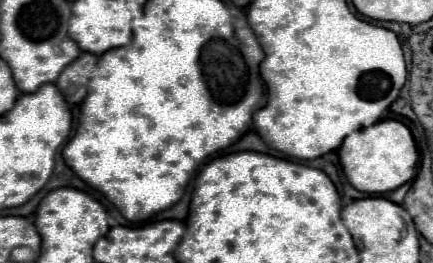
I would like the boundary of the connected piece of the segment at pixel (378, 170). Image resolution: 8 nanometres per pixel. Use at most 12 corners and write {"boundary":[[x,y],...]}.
{"boundary":[[397,120],[349,134],[339,162],[351,186],[385,194],[417,158]]}

